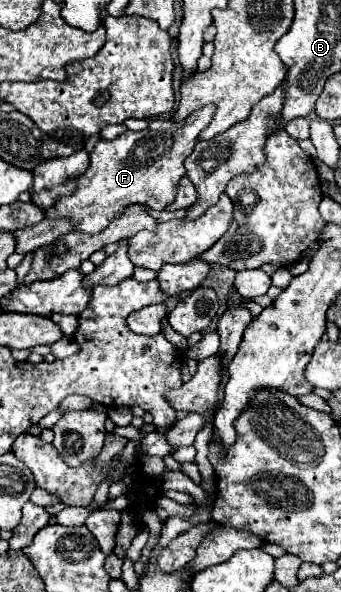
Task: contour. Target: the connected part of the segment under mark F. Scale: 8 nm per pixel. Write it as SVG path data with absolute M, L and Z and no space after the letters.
M204 106L204 108L196 110L196 112L192 112L186 118L184 128L176 128L176 124L170 118L154 118L146 130L126 132L126 134L114 138L114 140L100 140L94 146L92 154L90 154L88 170L84 174L80 174L78 178L74 178L76 190L70 196L58 198L54 206L44 210L44 216L50 218L50 220L70 220L72 222L72 230L76 230L80 234L96 236L108 226L108 222L112 220L114 212L120 206L144 204L144 206L148 206L152 210L164 210L166 206L172 204L172 198L176 198L178 182L186 174L184 160L186 160L188 154L192 154L198 134L210 124L212 112L214 112L214 106Z

